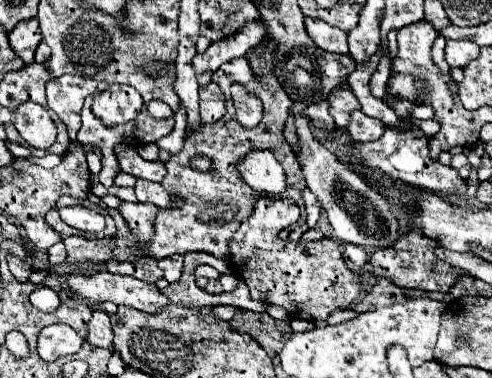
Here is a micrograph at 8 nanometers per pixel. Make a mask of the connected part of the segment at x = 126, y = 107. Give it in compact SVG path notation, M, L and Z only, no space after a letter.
M112 84L104 92L100 92L92 104L92 112L98 114L98 118L102 118L104 124L108 126L132 120L140 110L142 110L140 94L126 84Z

